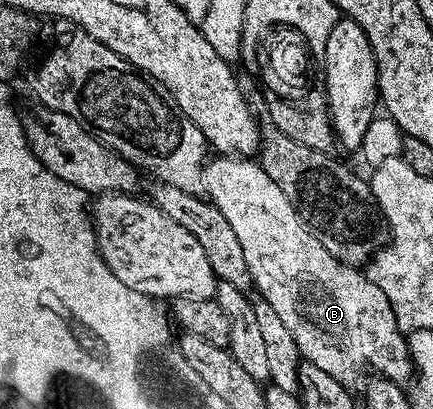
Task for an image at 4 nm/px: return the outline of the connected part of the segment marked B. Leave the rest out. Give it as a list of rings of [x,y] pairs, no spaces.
[[[218,155],[205,166],[205,192],[208,199],[231,222],[231,230],[243,246],[243,258],[247,258],[247,270],[254,289],[258,288],[260,299],[266,300],[279,314],[283,326],[291,330],[300,359],[327,370],[331,378],[350,382],[364,368],[374,368],[378,377],[405,382],[414,375],[413,358],[409,355],[406,333],[397,326],[397,319],[387,302],[387,294],[369,280],[360,267],[339,262],[329,253],[327,246],[309,229],[304,218],[287,202],[287,194],[267,178],[260,163],[253,158]]]

